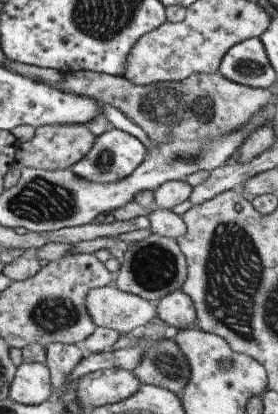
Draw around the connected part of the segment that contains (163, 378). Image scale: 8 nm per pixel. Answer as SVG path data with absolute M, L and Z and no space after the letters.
M172 338L146 343L138 364L130 370L140 384L157 386L179 395L188 378L188 363Z

